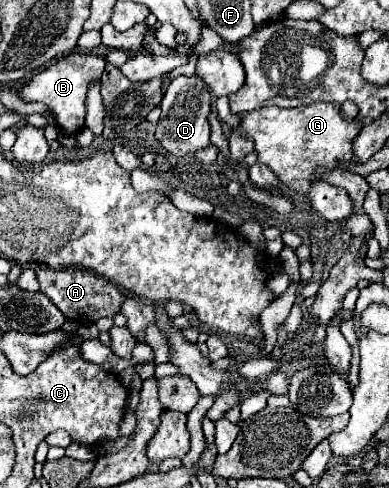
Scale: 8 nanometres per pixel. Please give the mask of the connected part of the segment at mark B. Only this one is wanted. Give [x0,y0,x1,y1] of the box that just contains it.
[17,52,105,136]

